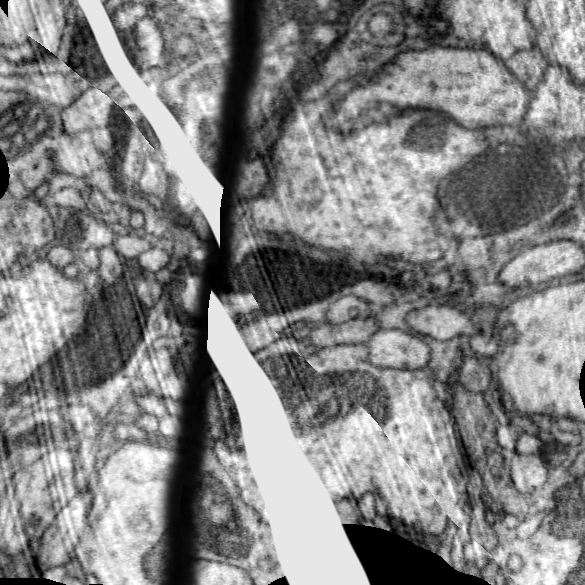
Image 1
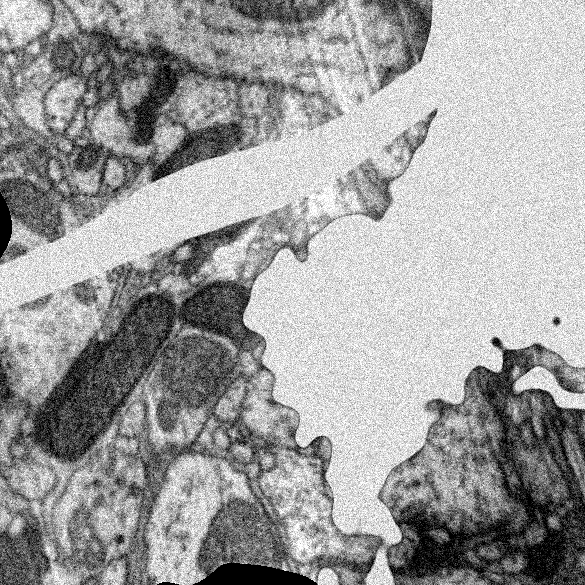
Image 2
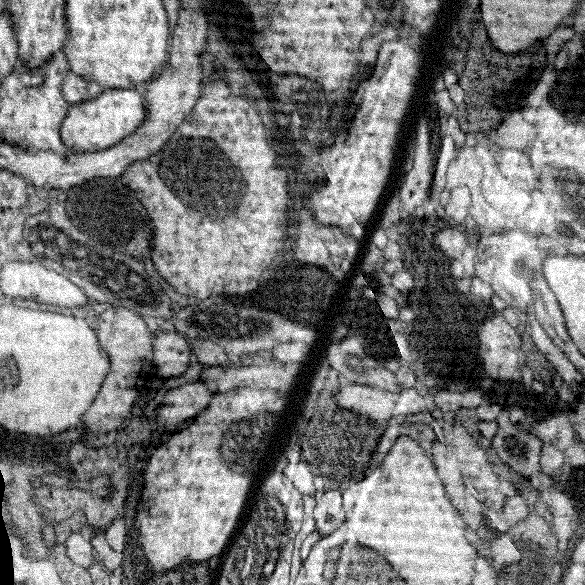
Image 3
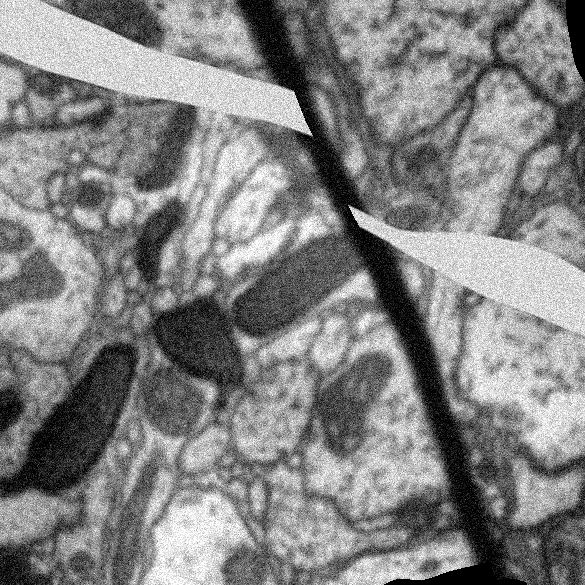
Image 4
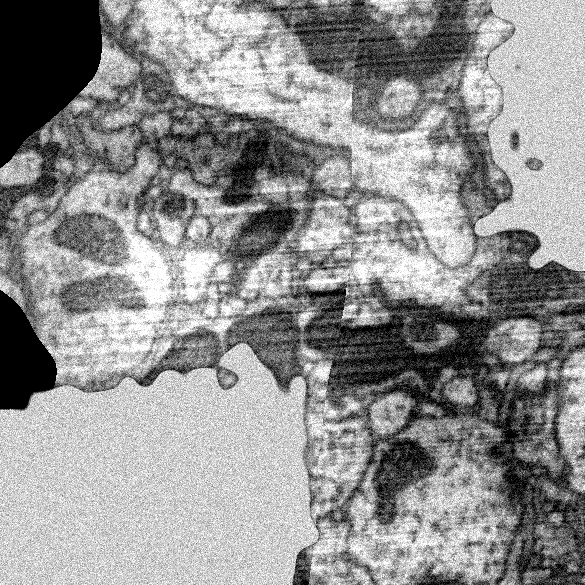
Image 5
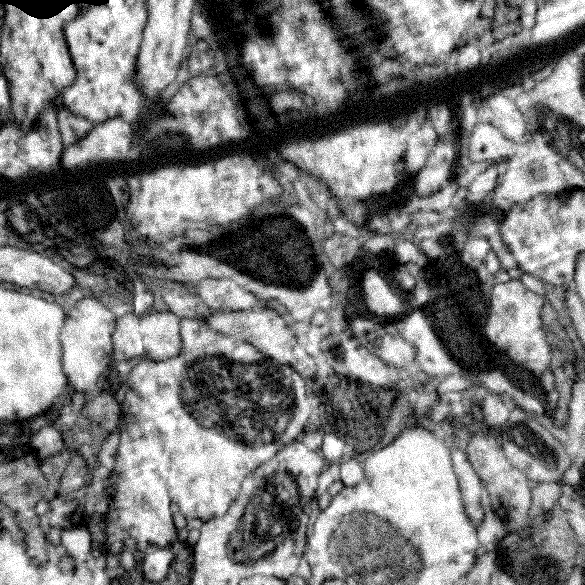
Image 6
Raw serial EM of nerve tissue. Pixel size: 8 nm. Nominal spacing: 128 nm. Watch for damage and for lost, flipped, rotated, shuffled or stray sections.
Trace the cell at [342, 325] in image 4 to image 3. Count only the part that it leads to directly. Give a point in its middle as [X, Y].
[183, 402]

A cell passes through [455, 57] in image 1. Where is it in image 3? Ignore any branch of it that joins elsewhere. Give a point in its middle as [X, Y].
[93, 126]

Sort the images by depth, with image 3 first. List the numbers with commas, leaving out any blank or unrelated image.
3, 6, 1, 2, 5, 4

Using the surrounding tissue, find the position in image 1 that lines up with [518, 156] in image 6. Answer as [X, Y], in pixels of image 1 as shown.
[49, 163]

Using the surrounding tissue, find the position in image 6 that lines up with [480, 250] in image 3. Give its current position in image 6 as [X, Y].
[504, 228]

